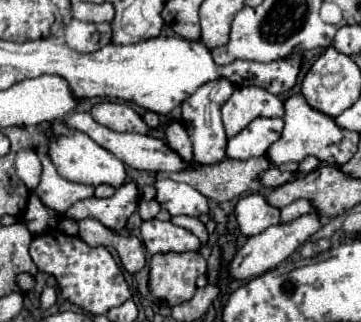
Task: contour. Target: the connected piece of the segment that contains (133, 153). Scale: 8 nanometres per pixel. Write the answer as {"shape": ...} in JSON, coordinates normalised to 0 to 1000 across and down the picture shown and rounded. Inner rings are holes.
{"shape":[[[197,348],[191,360],[175,366],[175,379],[219,410],[235,410],[241,422],[252,422],[274,453],[285,453],[291,466],[313,472],[341,509],[374,522],[374,528],[418,528],[418,534],[496,534],[524,522],[452,435],[435,435],[424,422],[396,422],[380,410],[313,410],[296,391],[280,391],[258,373],[258,360],[247,348]]]}

